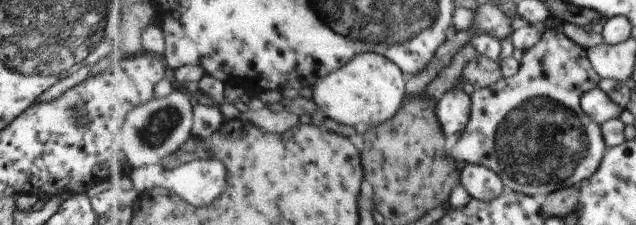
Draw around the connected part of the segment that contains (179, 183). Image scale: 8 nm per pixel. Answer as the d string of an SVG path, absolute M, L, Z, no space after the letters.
M201 159L181 165L176 169L165 169L161 164L135 168L128 175L127 185L136 188L140 194L154 188L168 188L188 203L196 207L206 207L213 205L227 191L227 187L229 187L227 177L229 177L229 173L227 173L227 167L223 161Z

